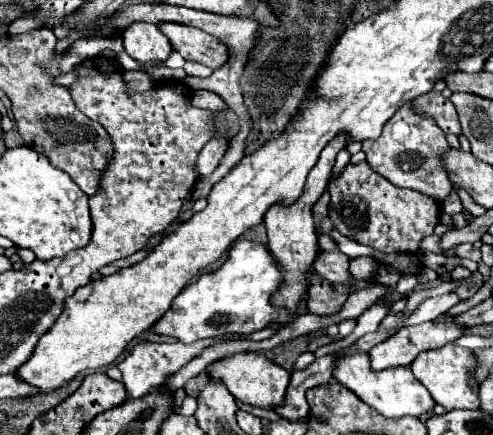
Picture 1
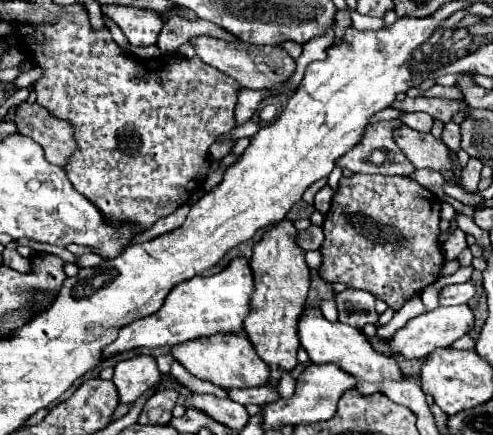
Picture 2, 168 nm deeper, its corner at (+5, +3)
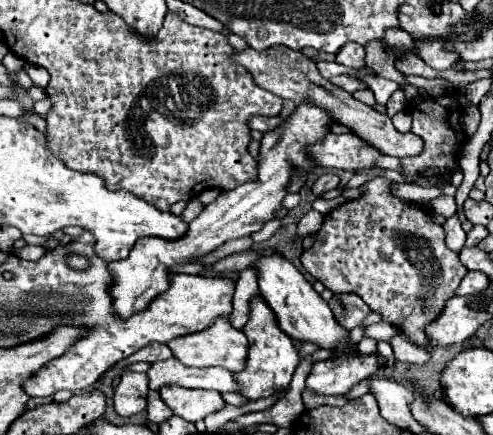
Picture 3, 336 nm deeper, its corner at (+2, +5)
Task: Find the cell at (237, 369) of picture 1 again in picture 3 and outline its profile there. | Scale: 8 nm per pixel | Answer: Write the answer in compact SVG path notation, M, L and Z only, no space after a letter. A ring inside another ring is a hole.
M218 318L204 332L194 332L194 334L170 340L168 348L186 366L200 366L200 368L202 366L222 366L222 368L226 368L230 372L238 372L240 368L244 368L244 356L248 354L248 346L246 344L248 344L248 340L246 340L244 332L236 330L228 322L228 318Z

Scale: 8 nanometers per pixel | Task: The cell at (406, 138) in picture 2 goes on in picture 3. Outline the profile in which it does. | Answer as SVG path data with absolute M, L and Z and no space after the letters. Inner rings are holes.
M246 48L240 54L236 52L232 56L232 60L238 60L238 64L242 64L254 76L254 82L260 88L264 88L264 90L268 90L268 92L272 92L284 100L292 100L296 106L300 102L308 102L312 106L324 108L332 116L334 122L346 126L352 134L366 140L378 152L388 154L388 156L396 156L396 158L420 154L422 140L418 136L412 136L412 132L408 132L408 134L396 132L392 126L392 120L386 114L380 114L374 108L354 100L348 92L344 92L342 88L338 88L332 82L328 82L326 78L322 78L316 70L314 60L306 58L302 52L292 52L290 48L268 48L264 52L256 52L252 48Z

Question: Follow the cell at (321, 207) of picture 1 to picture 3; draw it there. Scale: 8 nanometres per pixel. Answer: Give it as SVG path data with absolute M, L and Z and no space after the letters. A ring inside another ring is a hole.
M328 172L328 174L322 174L322 176L314 182L312 192L314 192L314 196L320 196L322 192L328 192L328 190L338 188L338 184L340 184L340 176L334 174L334 172Z

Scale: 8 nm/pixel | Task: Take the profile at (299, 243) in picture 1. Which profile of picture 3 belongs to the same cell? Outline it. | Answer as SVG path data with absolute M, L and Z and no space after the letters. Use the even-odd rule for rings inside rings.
M256 296L250 304L250 320L244 326L244 334L248 338L248 356L246 356L244 370L234 372L238 394L244 396L246 400L258 400L288 390L294 370L300 364L300 356L292 340L288 338L288 334L284 334L276 324L274 312L270 312L270 308L260 296Z

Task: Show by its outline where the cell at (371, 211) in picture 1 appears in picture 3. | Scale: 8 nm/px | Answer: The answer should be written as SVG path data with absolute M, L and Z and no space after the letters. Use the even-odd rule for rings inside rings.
M374 178L372 182L364 184L364 188L366 194L326 214L324 224L314 238L314 246L302 252L300 262L306 272L310 272L334 294L358 294L372 312L378 312L384 322L396 326L400 334L404 334L416 346L428 346L430 338L426 334L426 326L442 314L446 300L456 294L456 288L460 286L468 268L458 260L458 252L446 246L444 228L434 224L424 208L390 194L390 180Z

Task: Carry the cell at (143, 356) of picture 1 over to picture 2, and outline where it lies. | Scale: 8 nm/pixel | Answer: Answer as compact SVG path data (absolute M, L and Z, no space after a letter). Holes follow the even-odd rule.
M139 354L129 360L121 360L115 366L113 384L117 386L119 400L123 404L135 402L145 390L159 386L159 382L161 382L161 372L153 356Z

